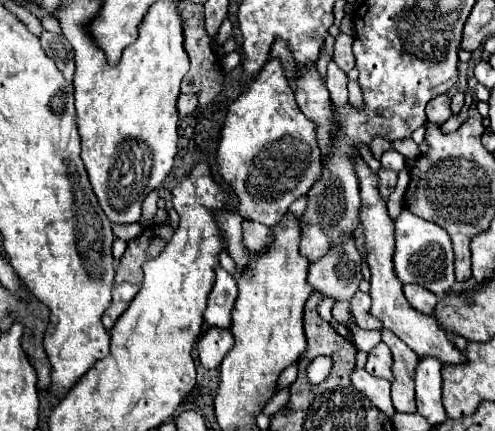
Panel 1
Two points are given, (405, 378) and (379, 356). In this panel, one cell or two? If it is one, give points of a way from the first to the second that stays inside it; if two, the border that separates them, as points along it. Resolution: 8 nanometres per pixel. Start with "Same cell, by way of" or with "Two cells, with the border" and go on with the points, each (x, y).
Two cells, with the border (382, 341), (388, 346), (392, 354), (391, 370), (392, 373), (394, 373), (394, 380), (391, 381)

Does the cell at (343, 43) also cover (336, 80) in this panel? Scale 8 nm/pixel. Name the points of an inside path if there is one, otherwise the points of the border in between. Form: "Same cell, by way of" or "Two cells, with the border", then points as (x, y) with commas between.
Two cells, with the border (333, 58), (334, 61), (337, 63), (337, 66), (339, 66), (339, 68), (343, 72), (345, 72), (345, 74), (347, 74)

